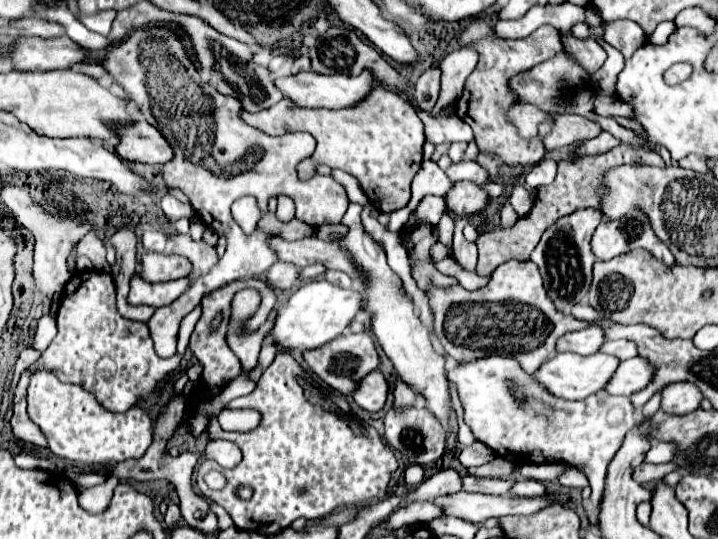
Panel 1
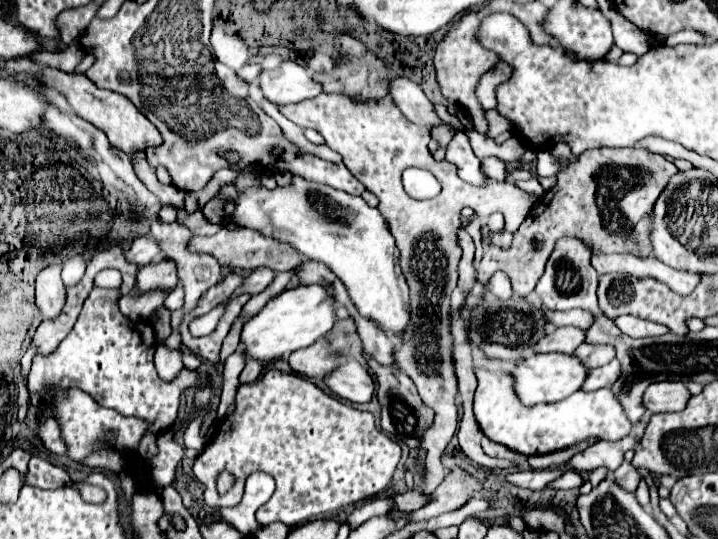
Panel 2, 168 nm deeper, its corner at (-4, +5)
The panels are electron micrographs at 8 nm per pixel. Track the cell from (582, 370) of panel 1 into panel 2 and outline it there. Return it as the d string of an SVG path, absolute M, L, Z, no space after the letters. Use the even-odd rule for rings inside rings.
M533 354L517 364L513 370L515 376L515 392L525 406L533 406L539 402L559 402L569 398L573 392L581 390L589 368L581 364L573 354Z

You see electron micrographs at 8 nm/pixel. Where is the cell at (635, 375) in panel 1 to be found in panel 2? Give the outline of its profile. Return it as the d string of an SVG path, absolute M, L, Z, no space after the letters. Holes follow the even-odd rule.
M615 358L609 364L591 370L581 390L589 392L589 390L599 390L599 388L611 388L613 380L617 380L617 376L621 376L621 362Z

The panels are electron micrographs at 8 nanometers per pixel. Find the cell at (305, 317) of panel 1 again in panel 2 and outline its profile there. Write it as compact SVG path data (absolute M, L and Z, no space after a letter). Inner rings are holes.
M301 284L289 288L267 302L267 306L253 316L241 332L241 348L261 362L269 362L281 356L289 356L299 348L307 348L315 344L321 336L325 336L335 324L335 300L329 292L319 284Z

